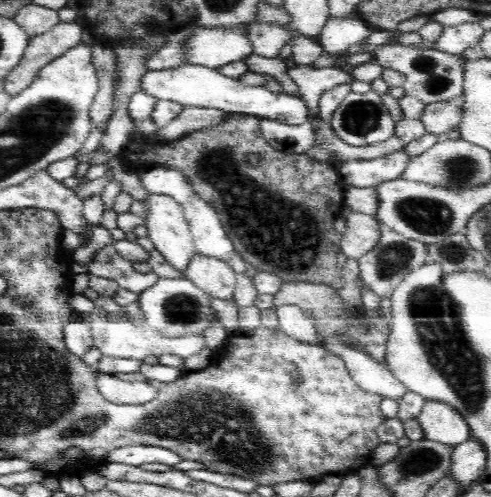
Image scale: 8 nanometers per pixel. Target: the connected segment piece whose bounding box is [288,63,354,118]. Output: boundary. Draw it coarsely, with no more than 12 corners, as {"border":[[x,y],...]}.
{"border":[[310,64],[289,67],[311,118],[319,116],[319,97],[340,84],[350,73]]}

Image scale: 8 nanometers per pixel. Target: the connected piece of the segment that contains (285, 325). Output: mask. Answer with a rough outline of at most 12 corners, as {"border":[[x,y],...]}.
{"border":[[299,306],[275,309],[279,329],[306,343],[320,341],[316,323]]}

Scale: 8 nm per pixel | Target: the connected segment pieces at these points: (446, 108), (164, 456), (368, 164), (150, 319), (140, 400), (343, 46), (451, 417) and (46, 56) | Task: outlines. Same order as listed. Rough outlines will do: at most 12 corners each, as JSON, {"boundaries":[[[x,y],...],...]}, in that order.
{"boundaries":[[[464,92],[427,104],[421,121],[428,133],[443,138],[457,130]],[[150,445],[116,447],[110,463],[140,467],[146,462],[174,466],[182,458]],[[402,148],[372,160],[344,161],[346,185],[376,187],[400,178],[410,162]],[[159,278],[139,293],[146,323],[169,338],[217,320],[204,289]],[[98,372],[96,387],[115,404],[144,405],[157,396],[148,382]],[[356,14],[326,21],[318,42],[342,53],[372,34]],[[428,400],[417,417],[424,437],[452,447],[470,426],[452,405]],[[76,21],[30,37],[20,62],[4,78],[13,97],[42,66],[80,44]]]}

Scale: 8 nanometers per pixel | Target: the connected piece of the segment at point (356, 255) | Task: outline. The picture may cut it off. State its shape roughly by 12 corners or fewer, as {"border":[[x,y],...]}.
{"border":[[346,206],[346,232],[341,250],[358,260],[376,248],[382,238],[374,215]]}

